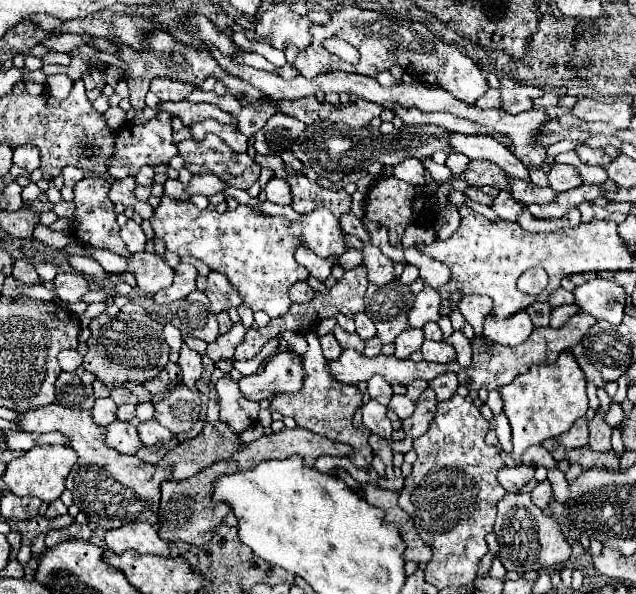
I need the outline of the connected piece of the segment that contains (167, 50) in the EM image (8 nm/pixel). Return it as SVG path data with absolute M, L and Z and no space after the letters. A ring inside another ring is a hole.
M156 31L154 35L150 35L148 37L148 47L144 51L136 51L136 49L124 47L120 43L118 43L118 49L120 49L120 53L118 53L120 59L128 65L128 69L124 71L124 79L128 81L130 105L134 109L144 109L144 97L149 90L150 81L158 75L166 75L166 77L172 77L176 81L184 81L184 83L190 83L190 85L196 85L196 87L200 87L208 77L216 77L216 81L224 83L224 87L238 99L238 103L242 107L252 105L252 103L270 101L268 97L264 97L264 93L256 91L256 87L244 83L242 79L236 79L234 75L228 75L208 51L198 51L198 49L192 49L188 45L182 45L168 31Z

